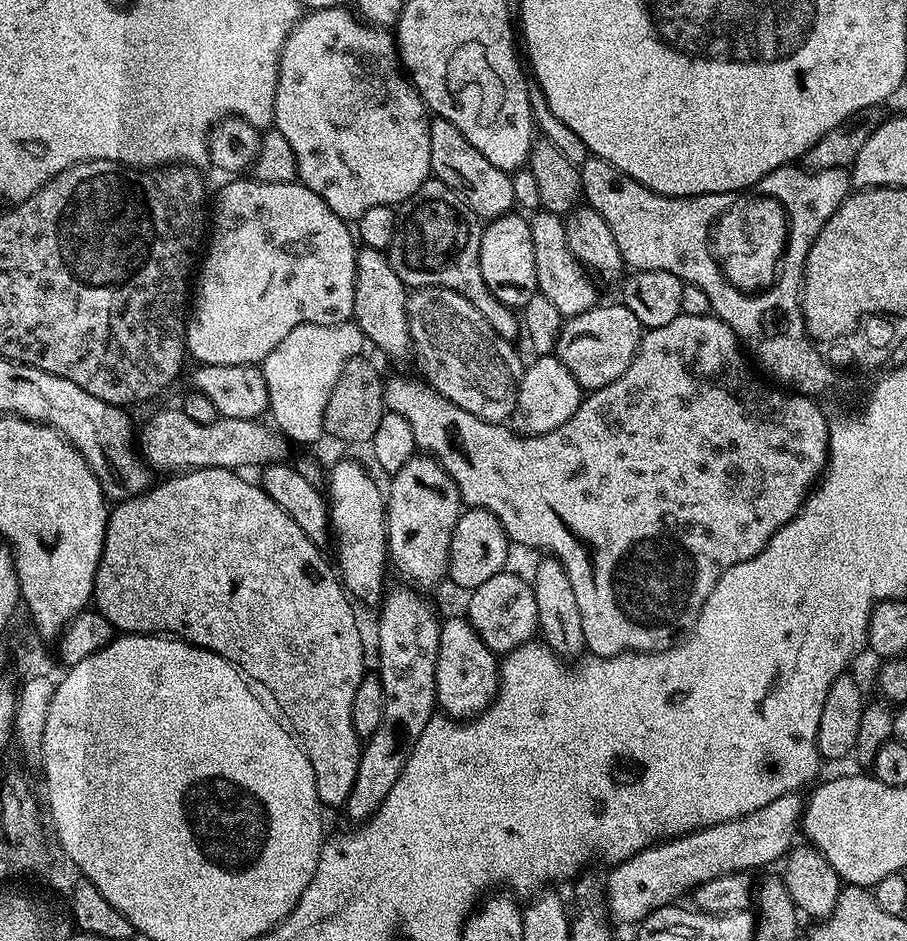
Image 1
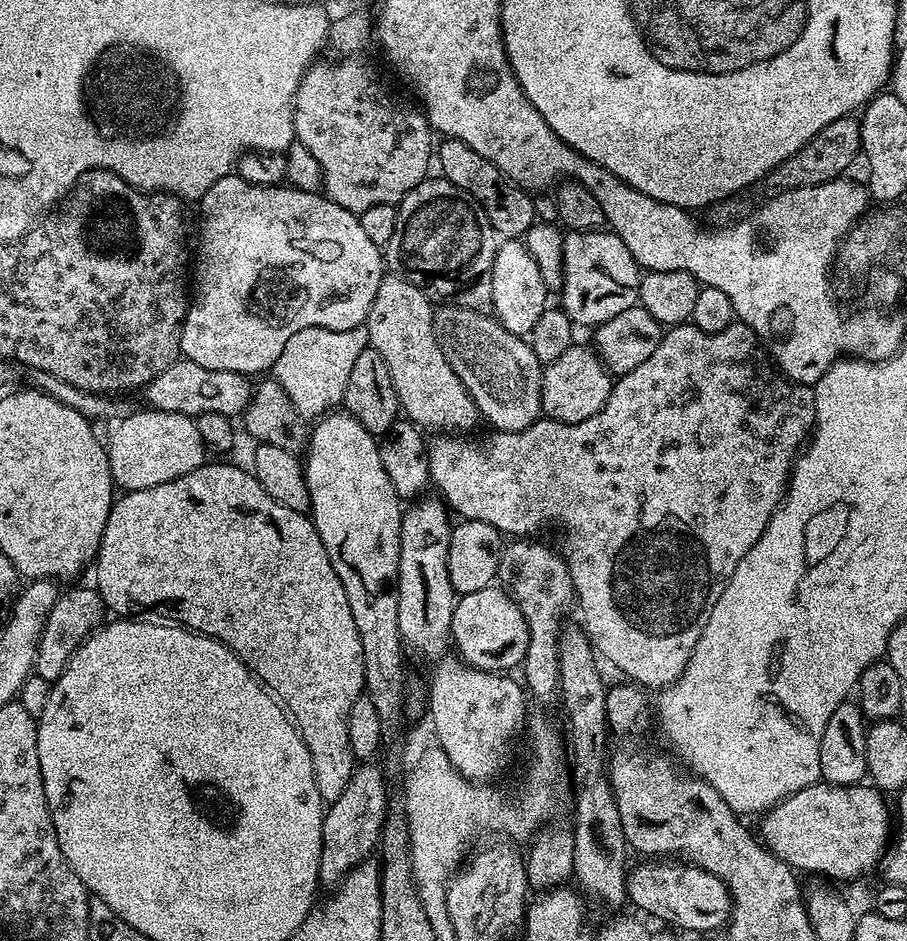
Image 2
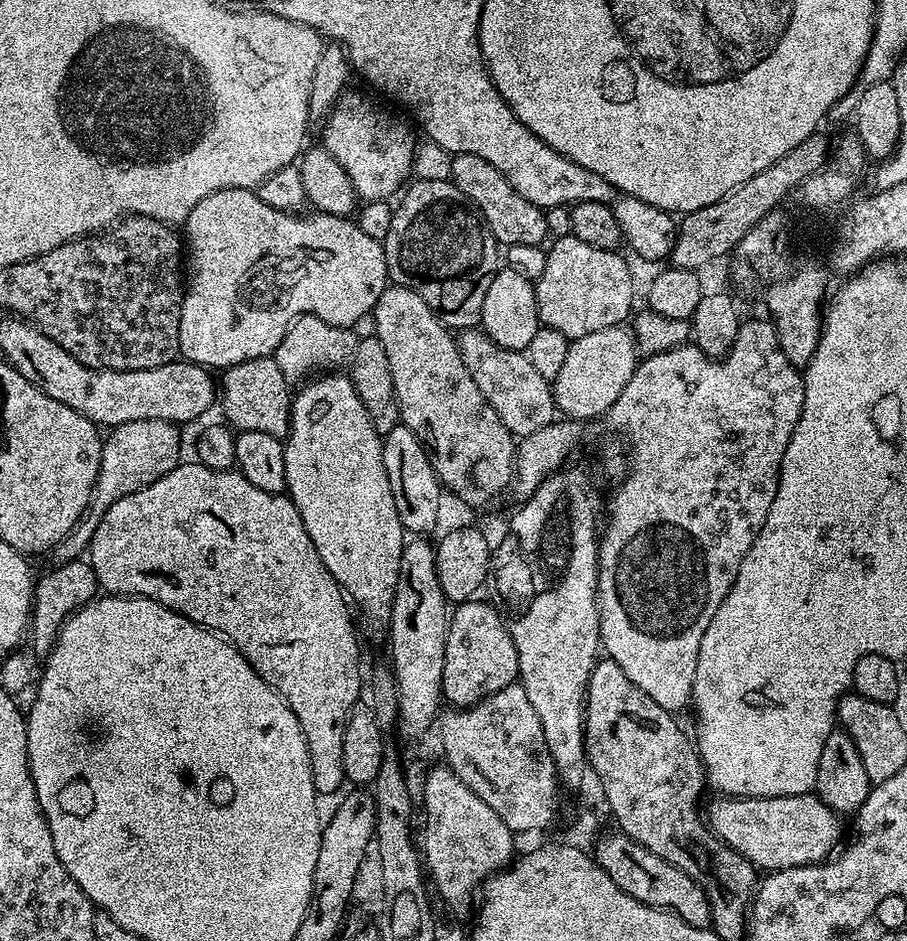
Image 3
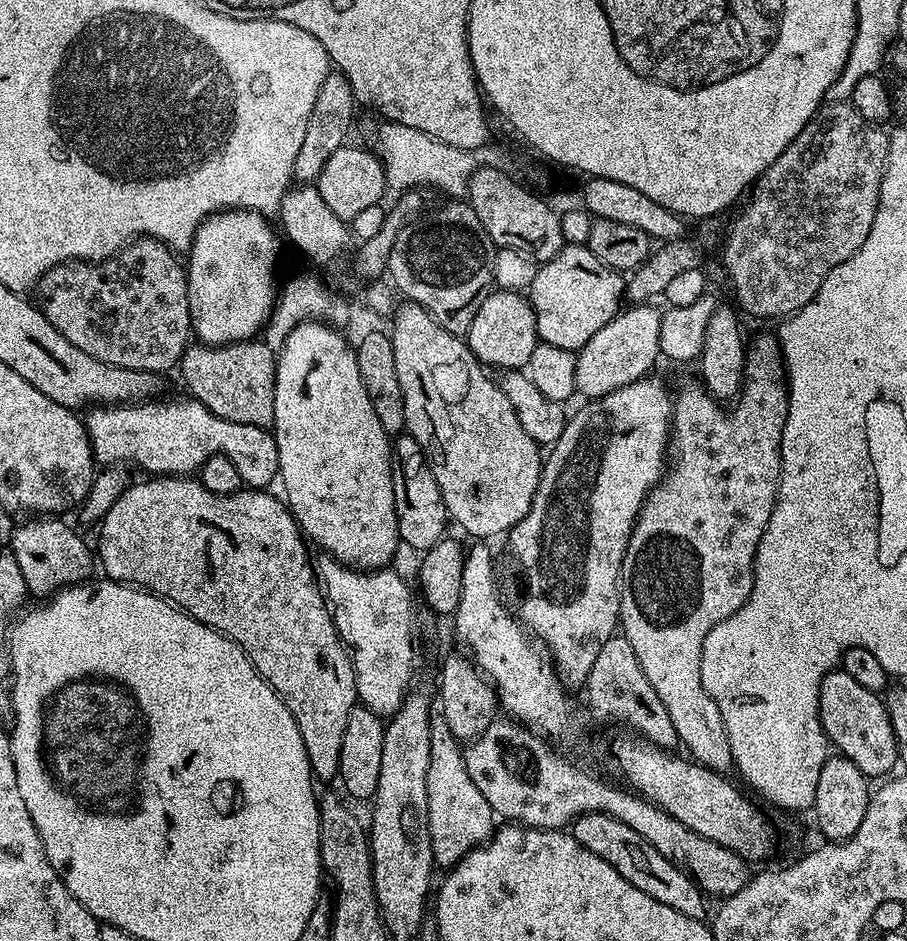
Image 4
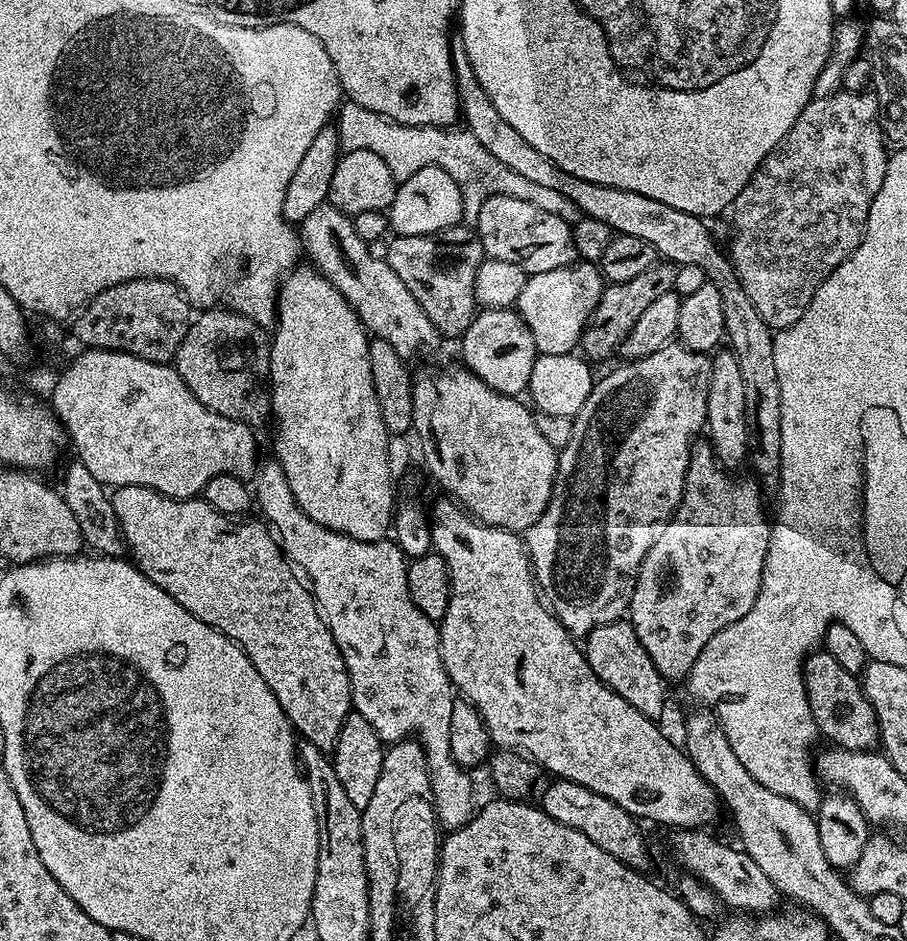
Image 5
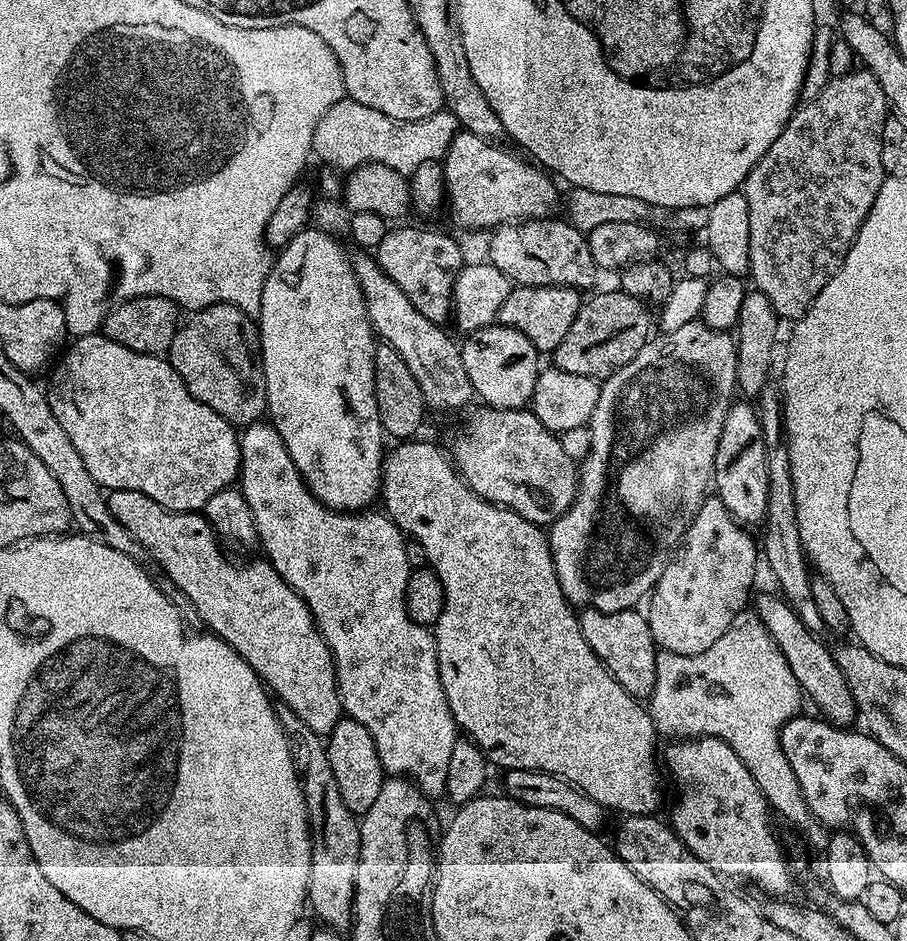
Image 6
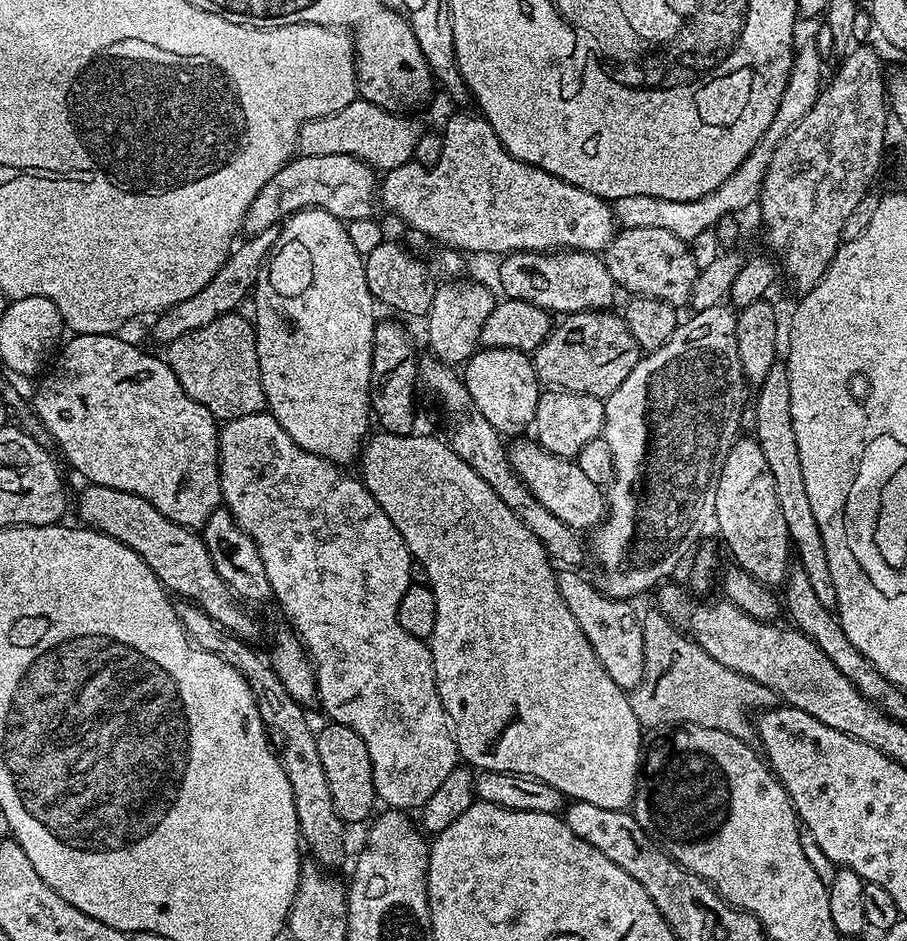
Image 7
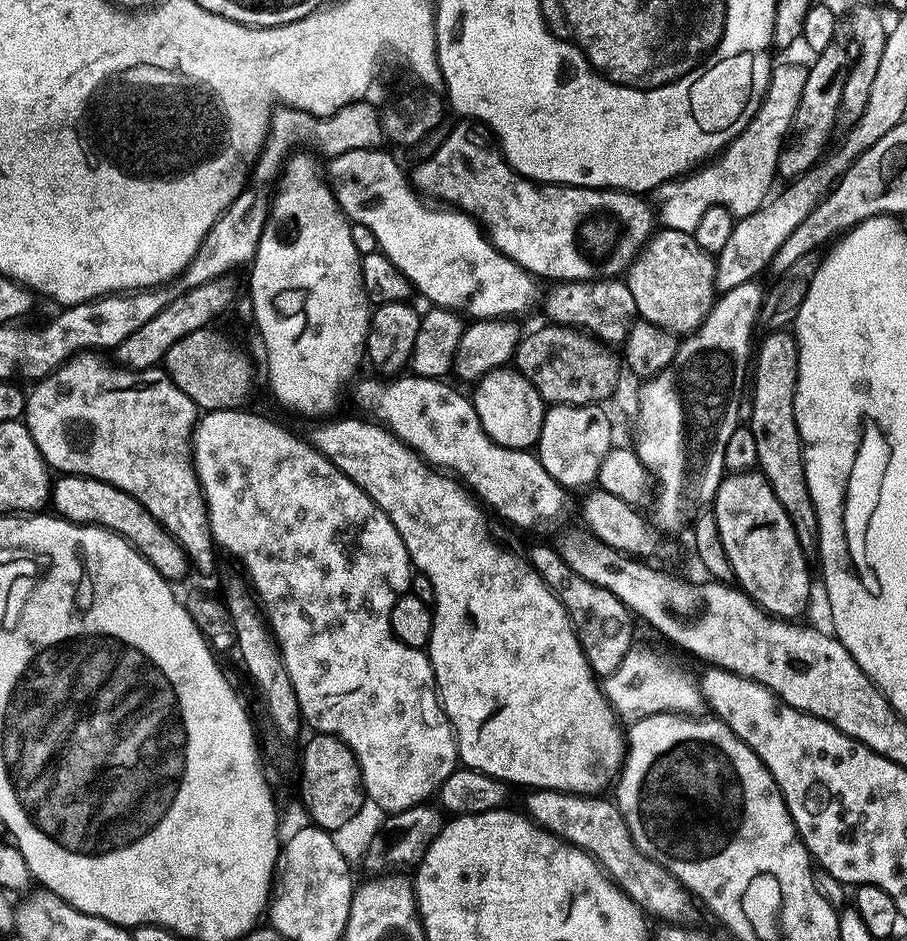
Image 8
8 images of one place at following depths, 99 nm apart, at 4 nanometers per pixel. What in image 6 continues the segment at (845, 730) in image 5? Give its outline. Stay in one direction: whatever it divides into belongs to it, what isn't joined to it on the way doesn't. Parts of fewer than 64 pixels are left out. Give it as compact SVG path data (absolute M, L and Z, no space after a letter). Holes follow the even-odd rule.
M764 592L760 597L755 597L755 619L772 635L772 641L778 646L782 658L786 658L788 672L794 674L797 689L805 697L808 695L812 699L813 706L817 708L815 711L829 724L836 728L855 725L852 723L857 723L858 717L854 694L850 694L850 686L846 686L846 678L842 678L842 670L838 670L838 662L832 656L832 648L824 645L816 637L817 633L800 621L798 614L794 614L794 610L784 601L783 596L772 592Z

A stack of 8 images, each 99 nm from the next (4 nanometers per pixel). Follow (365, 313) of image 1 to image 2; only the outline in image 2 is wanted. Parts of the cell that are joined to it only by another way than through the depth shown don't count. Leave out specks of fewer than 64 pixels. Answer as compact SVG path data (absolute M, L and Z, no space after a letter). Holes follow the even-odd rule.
M395 274L385 275L366 321L368 343L382 354L382 362L390 370L390 382L394 382L400 412L409 421L424 430L433 428L431 431L436 434L468 434L476 423L481 423L482 417L438 346L432 325L433 311L433 301L418 286Z

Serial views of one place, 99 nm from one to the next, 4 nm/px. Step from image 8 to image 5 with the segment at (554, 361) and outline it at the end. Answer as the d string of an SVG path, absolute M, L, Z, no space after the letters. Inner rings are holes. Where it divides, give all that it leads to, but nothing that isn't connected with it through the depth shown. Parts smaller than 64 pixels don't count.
M657 262L642 270L642 274L634 274L634 278L626 282L609 283L600 296L594 314L588 319L584 333L580 335L579 351L592 362L604 360L607 356L615 357L619 353L620 345L634 330L638 318L642 318L646 306L662 298L662 294L672 291L676 269L677 265L671 262Z

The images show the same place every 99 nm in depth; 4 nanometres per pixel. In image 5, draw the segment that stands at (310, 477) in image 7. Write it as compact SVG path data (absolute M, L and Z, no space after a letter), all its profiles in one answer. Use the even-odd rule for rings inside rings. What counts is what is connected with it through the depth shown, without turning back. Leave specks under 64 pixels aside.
M261 463L254 477L254 504L258 509L258 512L260 508L261 514L259 513L259 515L263 517L268 527L272 529L280 548L284 551L284 555L288 557L289 561L291 561L301 573L303 573L306 577L307 583L310 585L312 595L316 597L316 607L319 608L321 616L323 616L324 621L327 622L330 634L334 638L334 642L342 654L344 665L348 671L350 690L352 691L353 709L358 714L362 714L362 718L366 718L366 722L370 722L370 726L374 726L374 734L378 734L378 738L383 740L385 745L397 744L398 741L409 738L419 740L420 745L424 747L424 753L426 754L428 773L430 774L430 786L432 787L432 804L436 807L436 819L439 827L444 830L461 828L462 825L464 825L474 814L474 809L477 807L476 796L472 793L472 780L468 777L471 775L469 775L465 769L460 768L458 762L454 762L454 758L450 754L450 714L456 705L452 679L446 674L446 666L442 666L442 654L440 653L440 629L437 621L426 618L426 614L422 614L422 610L418 610L418 606L414 606L414 602L410 598L410 590L408 589L408 583L406 582L409 561L406 559L404 552L399 548L398 544L391 539L385 538L383 540L375 540L374 542L358 542L346 534L335 532L326 526L322 526L318 522L314 522L314 518L310 518L300 509L300 507L298 507L298 505L296 505L296 499L290 490L290 482L286 482L286 474L282 470L280 463L271 463L272 464Z

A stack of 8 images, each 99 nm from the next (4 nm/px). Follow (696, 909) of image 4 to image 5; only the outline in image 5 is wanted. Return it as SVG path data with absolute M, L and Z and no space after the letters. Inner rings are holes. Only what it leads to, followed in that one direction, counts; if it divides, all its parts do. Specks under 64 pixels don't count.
M552 778L549 781L540 800L538 799L538 806L542 811L550 814L550 818L562 822L562 826L570 826L570 830L578 830L586 834L586 838L590 838L594 846L606 850L606 854L618 858L618 862L630 866L635 872L647 873L649 871L652 856L648 853L648 844L644 841L643 834L640 833L639 826L641 825L637 817L622 810L618 802L610 802L610 798L602 798L602 794L594 794L594 790L586 786L578 786L578 782L559 778Z

